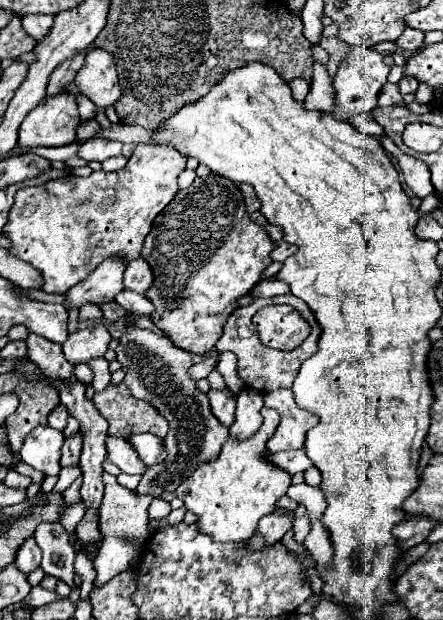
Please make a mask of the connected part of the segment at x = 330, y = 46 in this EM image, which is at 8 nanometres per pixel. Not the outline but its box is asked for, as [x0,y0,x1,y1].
[320,37,348,77]

